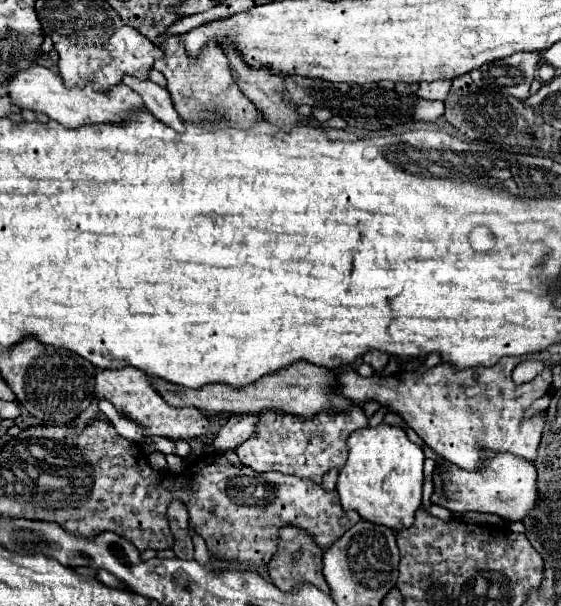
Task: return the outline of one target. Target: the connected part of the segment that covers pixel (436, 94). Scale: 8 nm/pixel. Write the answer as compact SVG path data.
M435 80L435 82L421 82L417 96L425 100L445 100L451 88L451 80Z

